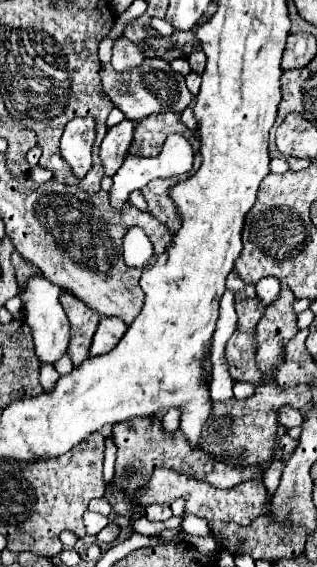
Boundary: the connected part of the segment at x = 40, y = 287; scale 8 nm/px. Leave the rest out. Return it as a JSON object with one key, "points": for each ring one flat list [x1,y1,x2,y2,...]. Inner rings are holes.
{"points":[[41,272,27,278,25,286,21,288,21,300,25,304,25,324,31,328,33,340,35,340,35,352,41,362,53,364,57,358,63,356,69,344,69,320,65,316,65,310,59,302,61,288,57,284,51,284]]}

